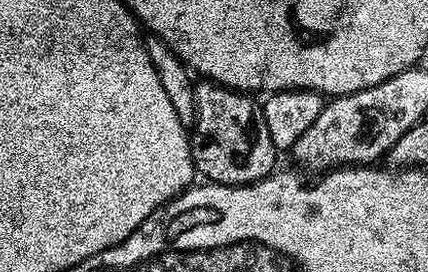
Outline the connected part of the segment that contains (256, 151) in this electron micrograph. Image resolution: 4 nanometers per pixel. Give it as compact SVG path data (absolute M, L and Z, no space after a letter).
M230 94L228 98L216 96L213 100L203 101L199 109L195 131L200 131L200 144L192 144L192 162L197 173L216 184L225 184L228 190L257 184L273 175L277 167L272 144L263 135L252 133L254 108L247 104L241 95Z

